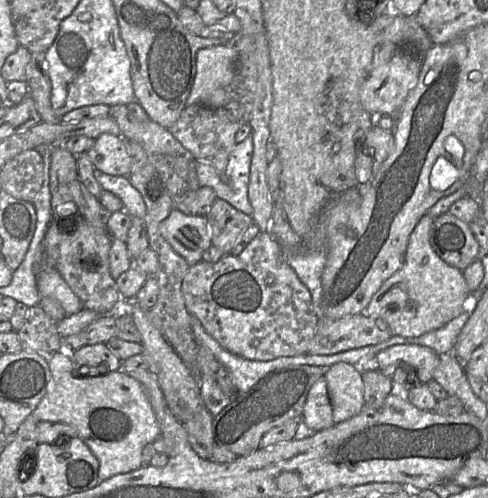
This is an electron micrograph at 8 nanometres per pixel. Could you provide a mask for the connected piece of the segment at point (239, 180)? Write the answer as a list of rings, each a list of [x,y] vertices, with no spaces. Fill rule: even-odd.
[[[250,134],[244,141],[235,145],[224,173],[219,174],[213,165],[197,160],[196,172],[200,187],[212,188],[217,198],[251,215],[253,208],[249,201],[248,190],[252,157],[253,138]]]

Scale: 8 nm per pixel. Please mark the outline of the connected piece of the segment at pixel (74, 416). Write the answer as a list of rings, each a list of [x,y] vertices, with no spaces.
[[[66,345],[63,349],[48,356],[48,365],[51,379],[48,391],[38,406],[31,413],[37,421],[51,421],[64,423],[76,430],[84,443],[99,461],[98,479],[100,482],[118,474],[128,473],[139,469],[142,464],[142,450],[147,444],[152,444],[161,435],[161,429],[155,413],[141,384],[128,376],[123,370],[109,372],[103,370],[101,365],[98,370],[87,372],[75,369],[72,359],[72,349]]]

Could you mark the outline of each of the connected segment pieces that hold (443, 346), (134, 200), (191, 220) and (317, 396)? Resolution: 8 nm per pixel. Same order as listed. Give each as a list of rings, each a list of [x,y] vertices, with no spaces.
[[[467,306],[457,317],[450,320],[443,327],[427,332],[409,341],[429,347],[439,355],[452,352],[469,315],[470,313]]]
[[[97,169],[94,177],[104,191],[109,191],[119,197],[123,203],[123,209],[131,217],[145,220],[147,210],[140,192],[128,179],[113,179],[113,176],[105,174]]]
[[[173,209],[160,223],[159,232],[189,266],[200,262],[212,245],[209,222],[202,215],[186,215]]]
[[[323,376],[310,388],[301,419],[308,428],[319,432],[334,424],[332,412],[327,381],[325,376]]]

